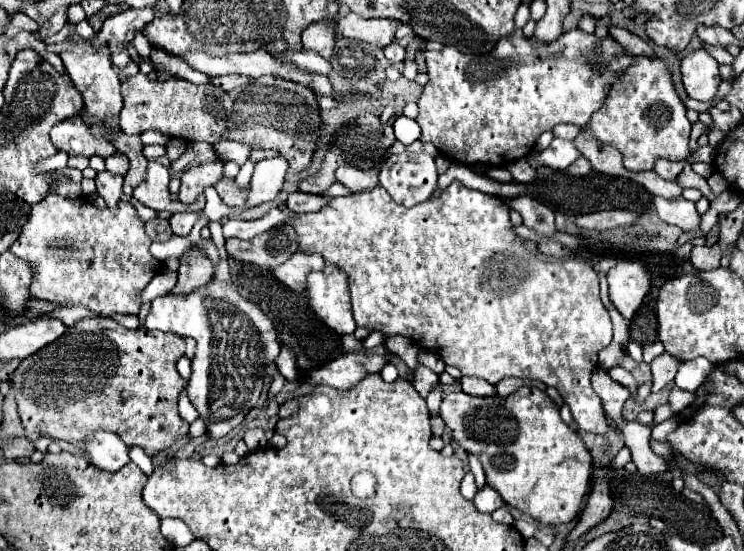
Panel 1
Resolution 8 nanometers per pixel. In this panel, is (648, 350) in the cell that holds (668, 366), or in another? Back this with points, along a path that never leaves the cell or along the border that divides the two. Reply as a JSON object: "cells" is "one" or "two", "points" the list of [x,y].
{"cells":"two","points":[[650,364],[651,361],[655,359],[655,357],[659,357],[659,355],[662,355],[664,352]]}

